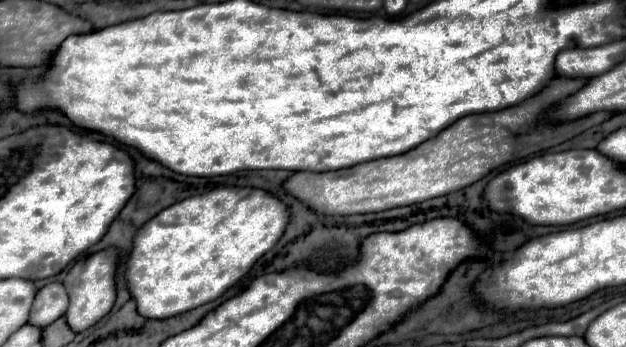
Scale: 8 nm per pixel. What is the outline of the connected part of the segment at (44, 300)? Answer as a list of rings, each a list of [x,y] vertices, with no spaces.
[[[62,282],[46,284],[36,294],[36,300],[32,304],[32,312],[30,312],[28,322],[44,328],[44,326],[52,324],[54,320],[58,320],[60,316],[64,316],[66,308],[68,308],[68,292],[66,292],[66,286]]]

